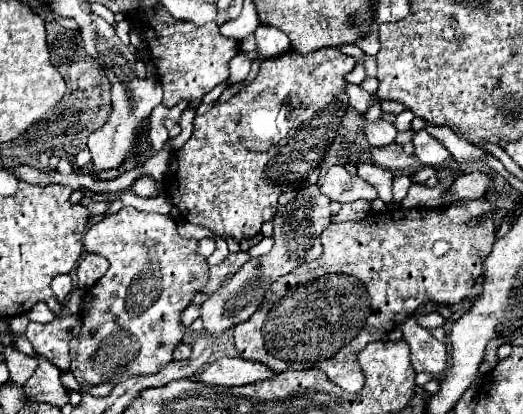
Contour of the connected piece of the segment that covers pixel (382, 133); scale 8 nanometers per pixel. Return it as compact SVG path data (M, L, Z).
M386 119L366 121L362 131L364 131L368 143L370 143L370 145L376 145L376 147L384 147L384 145L394 143L394 139L396 139L396 135L398 135L394 123L386 121Z

